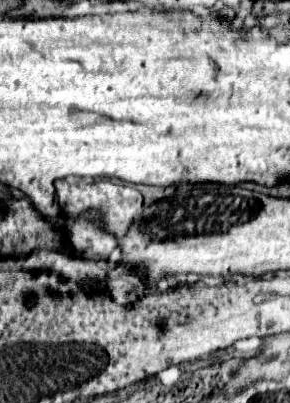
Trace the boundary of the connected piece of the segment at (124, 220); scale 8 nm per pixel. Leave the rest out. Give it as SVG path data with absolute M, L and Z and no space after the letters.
M59 179L55 181L55 197L65 217L83 217L87 209L99 209L99 213L103 213L103 225L107 225L107 231L115 239L121 239L127 233L127 227L133 221L135 213L139 213L143 207L143 197L137 189L131 189L127 185L115 185L109 181L95 181L95 179L77 179L77 181Z

